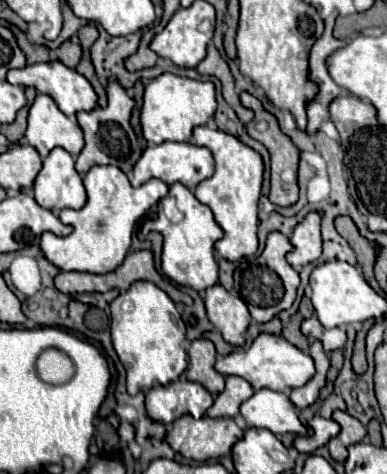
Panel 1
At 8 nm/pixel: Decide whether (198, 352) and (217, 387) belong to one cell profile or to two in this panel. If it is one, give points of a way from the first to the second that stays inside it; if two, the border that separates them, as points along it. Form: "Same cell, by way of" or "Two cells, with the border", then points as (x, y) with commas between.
Same cell, by way of (205, 370)

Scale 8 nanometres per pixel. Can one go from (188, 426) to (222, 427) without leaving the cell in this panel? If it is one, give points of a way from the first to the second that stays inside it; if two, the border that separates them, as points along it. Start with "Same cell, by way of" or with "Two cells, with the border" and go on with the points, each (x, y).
Same cell, by way of (205, 429)

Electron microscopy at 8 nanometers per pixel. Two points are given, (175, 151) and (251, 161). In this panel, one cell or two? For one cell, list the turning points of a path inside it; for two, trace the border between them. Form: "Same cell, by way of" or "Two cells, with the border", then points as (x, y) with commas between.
Two cells, with the border (192, 141), (197, 146), (208, 148), (214, 158), (213, 176), (203, 180), (194, 191)

